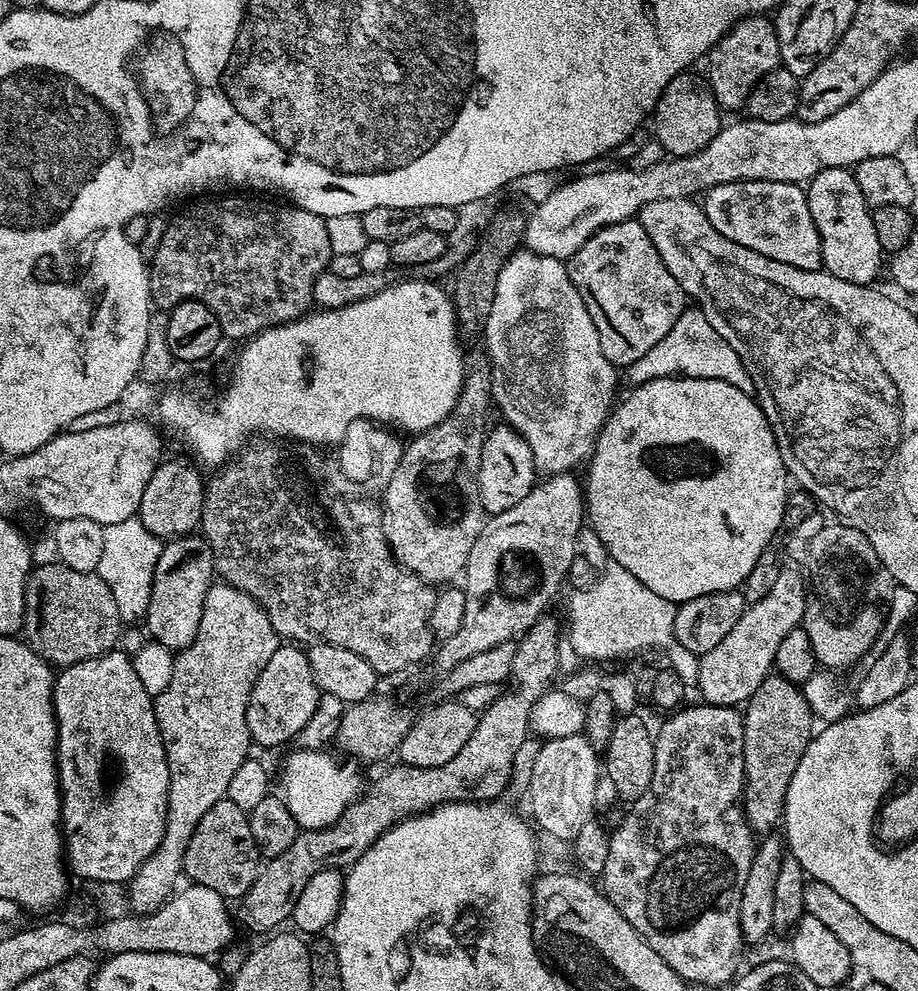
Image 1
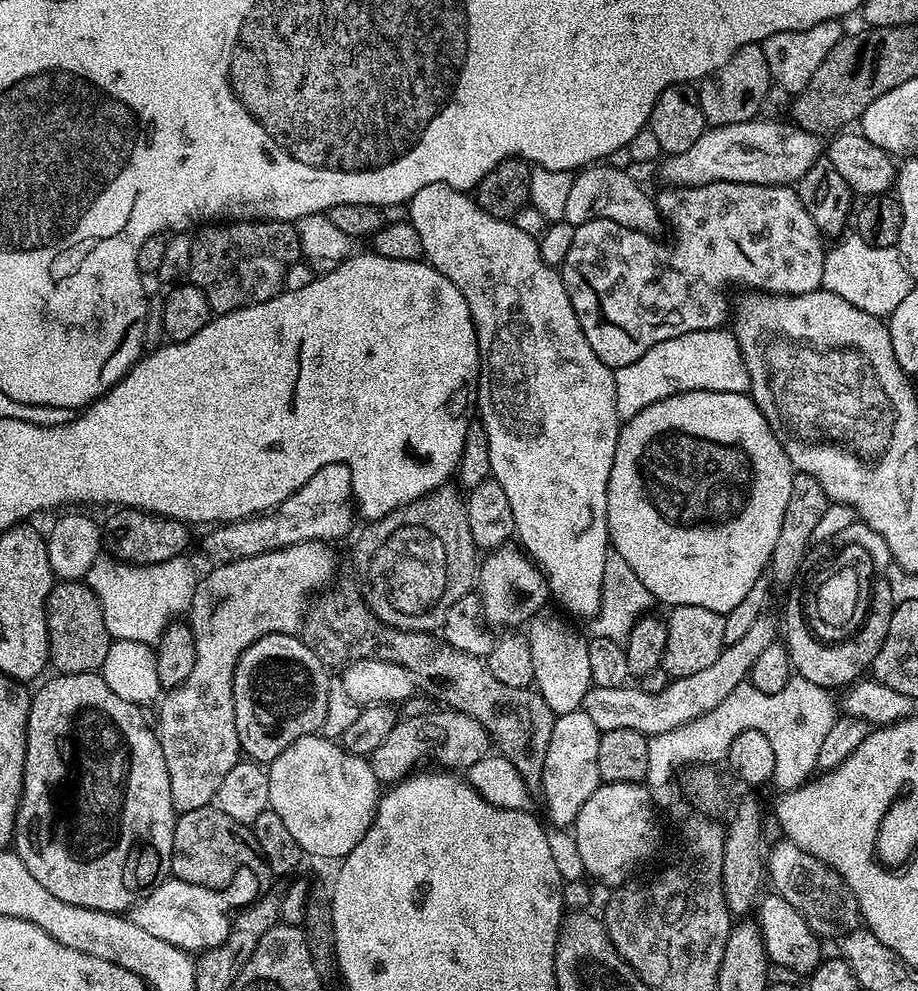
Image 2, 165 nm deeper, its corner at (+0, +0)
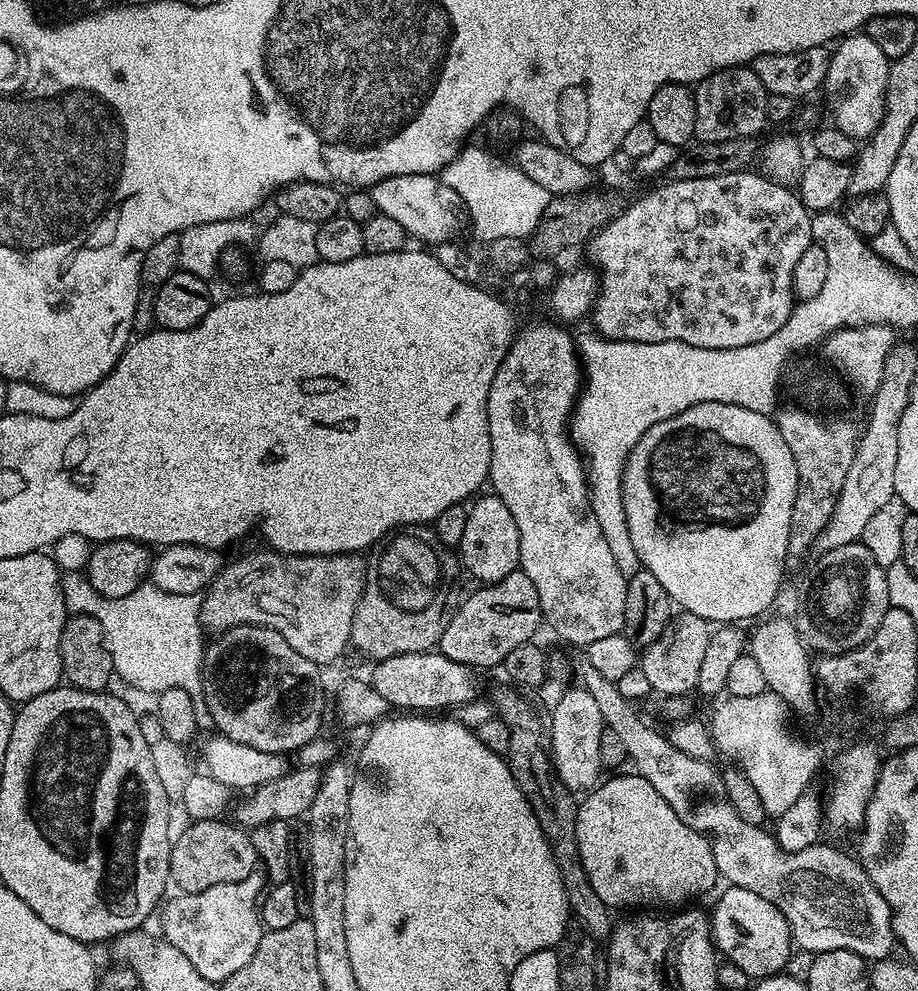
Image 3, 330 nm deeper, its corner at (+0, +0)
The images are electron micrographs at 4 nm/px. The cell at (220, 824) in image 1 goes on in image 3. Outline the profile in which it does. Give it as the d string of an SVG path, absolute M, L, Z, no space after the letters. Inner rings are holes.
M219 818L215 820L197 820L190 824L189 829L182 835L178 842L172 844L172 853L170 854L170 866L168 867L168 874L173 885L177 884L181 893L185 892L201 892L202 890L210 890L210 886L222 886L226 882L242 882L242 878L246 878L251 872L257 871L258 861L256 859L256 851L254 850L254 842L251 835L243 827L237 826L230 822L227 824L227 819Z

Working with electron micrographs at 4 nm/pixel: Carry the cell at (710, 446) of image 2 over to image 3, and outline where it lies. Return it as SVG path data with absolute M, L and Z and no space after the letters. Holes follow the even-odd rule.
M726 402L695 404L682 410L682 414L674 414L650 426L650 430L646 430L646 434L642 434L642 438L638 438L638 442L630 450L622 478L626 526L630 526L630 539L634 542L634 550L638 550L642 568L662 582L663 589L677 609L698 614L698 618L709 622L744 622L740 620L752 619L755 621L763 617L763 612L775 602L776 595L780 592L780 583L784 580L784 567L787 566L788 560L790 561L790 513L794 511L794 498L797 494L798 466L794 466L794 454L790 454L790 446L786 446L786 441L782 439L775 419Z

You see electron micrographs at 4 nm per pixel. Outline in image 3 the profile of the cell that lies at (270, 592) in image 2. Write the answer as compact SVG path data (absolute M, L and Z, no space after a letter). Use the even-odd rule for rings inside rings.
M263 551L223 565L203 593L201 625L209 633L219 634L239 624L260 624L282 634L302 658L310 658L310 662L321 666L334 663L352 638L354 614L368 573L367 559L354 552L343 552L340 556L299 556Z

